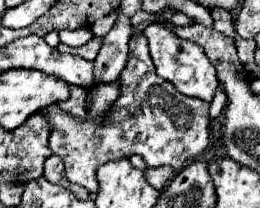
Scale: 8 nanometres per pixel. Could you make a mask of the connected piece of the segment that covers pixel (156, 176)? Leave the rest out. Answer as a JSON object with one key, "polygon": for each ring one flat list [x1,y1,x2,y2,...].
{"polygon":[[170,167,146,169,146,179,148,179,148,181,150,181,150,185,152,185,152,187,156,187,158,191,162,191,174,175,176,175,176,171,170,171]]}

